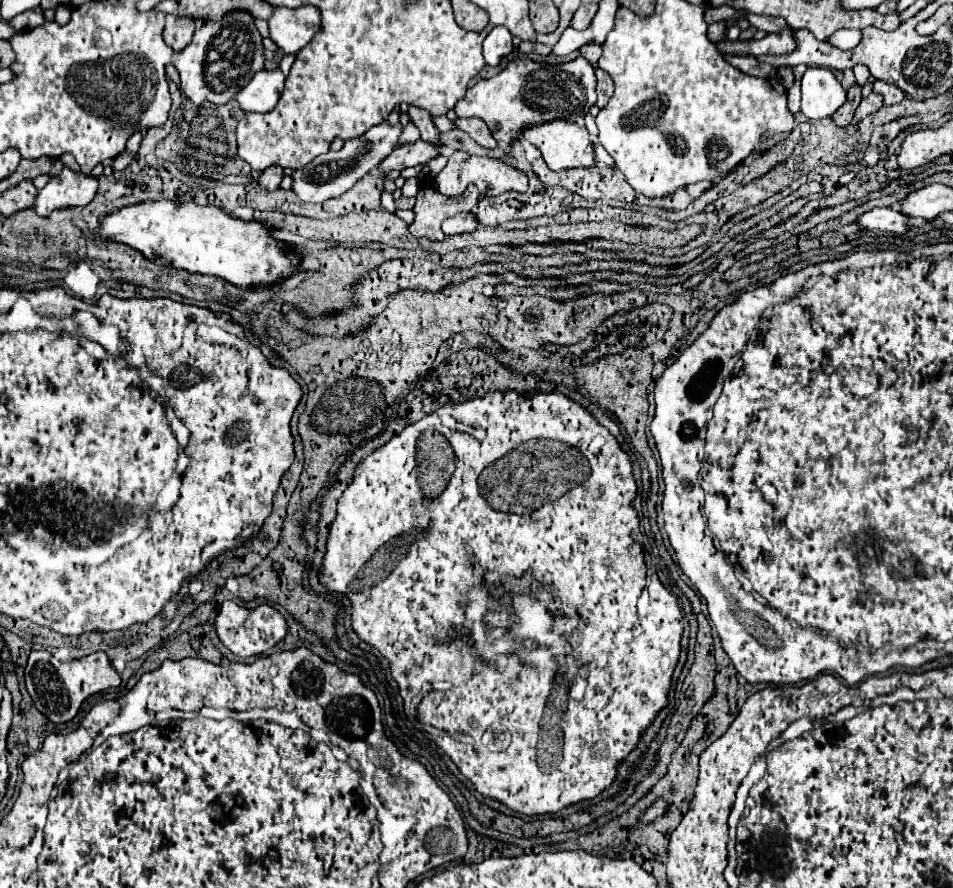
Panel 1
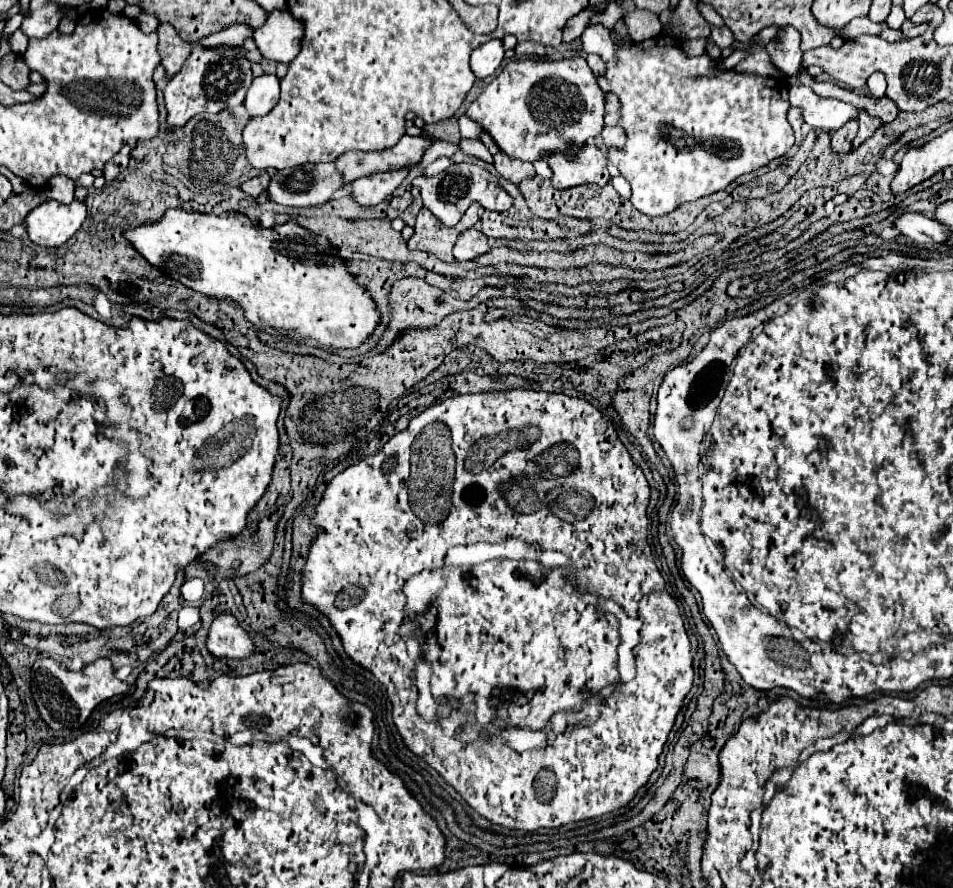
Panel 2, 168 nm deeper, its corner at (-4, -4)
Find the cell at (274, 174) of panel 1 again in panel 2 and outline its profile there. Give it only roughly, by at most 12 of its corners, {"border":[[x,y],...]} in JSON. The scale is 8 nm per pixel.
{"border":[[269,175],[259,177],[241,183],[239,189],[249,197],[257,197],[267,189]]}

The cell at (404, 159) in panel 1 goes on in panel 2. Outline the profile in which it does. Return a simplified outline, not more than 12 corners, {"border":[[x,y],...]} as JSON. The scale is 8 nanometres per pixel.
{"border":[[409,169],[377,173],[351,183],[361,207],[375,207],[391,197]]}

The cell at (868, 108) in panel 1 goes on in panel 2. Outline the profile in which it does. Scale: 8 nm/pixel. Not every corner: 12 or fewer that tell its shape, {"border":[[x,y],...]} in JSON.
{"border":[[859,113],[859,133],[853,139],[853,149],[863,145],[881,121]]}

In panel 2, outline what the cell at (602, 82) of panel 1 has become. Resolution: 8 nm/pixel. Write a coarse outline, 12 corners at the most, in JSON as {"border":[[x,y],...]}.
{"border":[[607,93],[605,125],[617,125],[621,103],[613,93]]}

